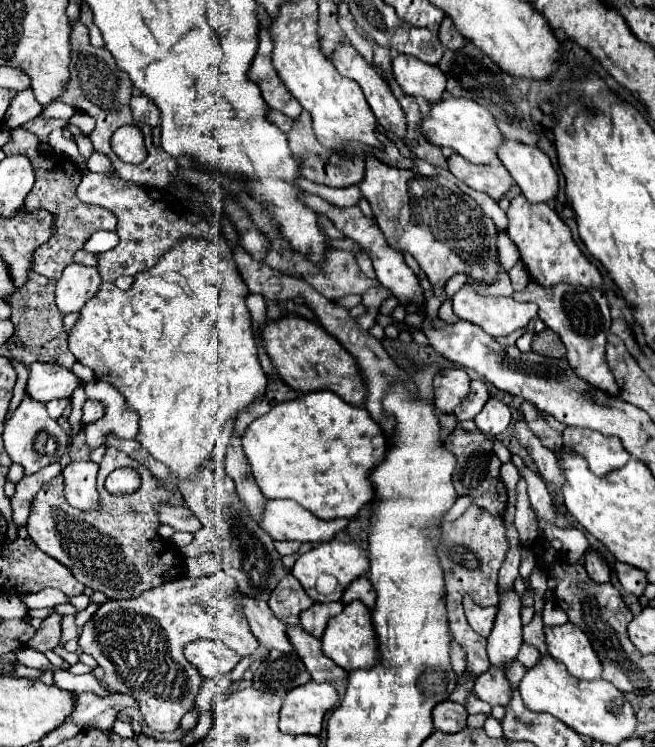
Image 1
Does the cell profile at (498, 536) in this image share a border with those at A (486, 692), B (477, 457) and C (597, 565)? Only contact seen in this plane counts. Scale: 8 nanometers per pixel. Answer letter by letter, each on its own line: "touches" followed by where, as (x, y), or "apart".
A: touches (482, 672)
B: touches (487, 510)
C: apart

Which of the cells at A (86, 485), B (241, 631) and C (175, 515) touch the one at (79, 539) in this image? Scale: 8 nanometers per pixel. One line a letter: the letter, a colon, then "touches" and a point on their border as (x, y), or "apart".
A: touches (75, 506)
B: touches (145, 591)
C: touches (163, 503)

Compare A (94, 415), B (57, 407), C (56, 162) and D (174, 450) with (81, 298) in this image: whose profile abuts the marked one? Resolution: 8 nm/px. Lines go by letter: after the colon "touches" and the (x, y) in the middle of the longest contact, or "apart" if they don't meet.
A: apart
B: apart
C: touches (64, 269)
D: touches (91, 298)

